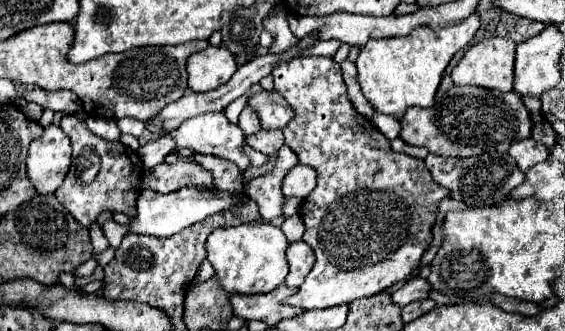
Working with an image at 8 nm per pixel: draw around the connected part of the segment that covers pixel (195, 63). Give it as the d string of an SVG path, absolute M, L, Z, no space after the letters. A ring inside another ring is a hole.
M210 44L206 50L192 54L192 58L188 58L186 68L188 88L192 92L208 92L228 82L236 72L238 64L236 56L232 56L224 44L220 46Z

